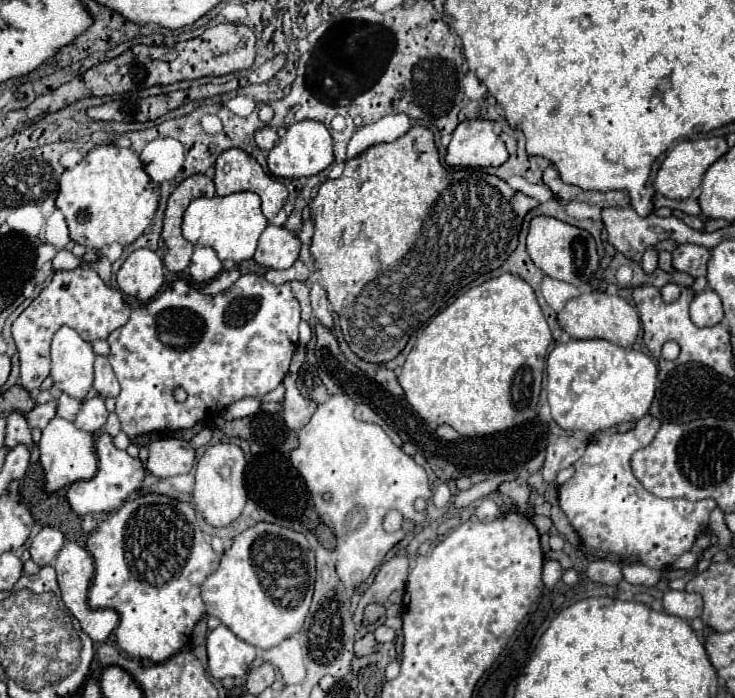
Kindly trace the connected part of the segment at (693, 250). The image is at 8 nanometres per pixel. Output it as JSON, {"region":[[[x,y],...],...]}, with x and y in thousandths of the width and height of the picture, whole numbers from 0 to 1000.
{"region":[[[922,351],[914,362],[917,383],[922,388],[933,388],[941,397],[961,394],[961,377],[966,371],[966,360],[952,351]]]}

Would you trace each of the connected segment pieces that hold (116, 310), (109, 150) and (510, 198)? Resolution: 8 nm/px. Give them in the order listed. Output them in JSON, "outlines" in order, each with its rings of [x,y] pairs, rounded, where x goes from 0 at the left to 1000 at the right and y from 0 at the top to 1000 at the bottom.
{"outlines":[[[[106,383],[101,388],[76,388],[68,408],[63,408],[16,463],[16,483],[27,511],[29,553],[38,560],[49,560],[68,537],[71,480],[84,466],[106,471],[106,480],[122,491],[128,486],[144,486],[155,471],[174,463],[174,457],[177,440],[169,434],[166,420],[147,411],[128,385]]],[[[133,208],[103,239],[84,248],[76,297],[90,311],[98,345],[117,357],[136,360],[152,348],[182,348],[207,319],[215,285],[218,271],[196,245],[185,216],[158,208]]],[[[571,179],[561,182],[552,193],[547,193],[544,199],[539,199],[533,205],[509,208],[509,211],[498,213],[495,219],[473,228],[465,254],[454,256],[454,259],[441,259],[433,271],[433,279],[427,282],[427,288],[422,294],[422,305],[427,308],[427,340],[422,348],[422,362],[424,362],[427,380],[430,380],[433,400],[446,420],[452,446],[460,448],[460,454],[463,454],[463,468],[465,468],[468,489],[473,491],[473,497],[490,514],[503,517],[503,520],[525,520],[525,517],[536,514],[552,497],[558,480],[566,477],[577,463],[582,463],[596,446],[601,446],[634,408],[639,408],[645,400],[678,385],[688,374],[688,368],[705,351],[705,334],[707,334],[713,308],[732,294],[735,294],[732,285],[724,285],[707,274],[697,274],[694,265],[675,251],[653,248],[650,242],[604,242],[599,236],[596,213],[590,211],[588,188],[580,182],[571,182]]]]}

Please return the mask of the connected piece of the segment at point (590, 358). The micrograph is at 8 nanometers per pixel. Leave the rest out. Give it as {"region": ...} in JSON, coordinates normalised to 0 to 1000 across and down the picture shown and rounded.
{"region":[[[773,486],[770,491],[759,491],[751,506],[746,509],[746,517],[743,517],[743,534],[746,534],[746,580],[751,586],[751,600],[770,617],[778,617],[778,620],[795,620],[795,623],[805,623],[811,617],[819,617],[819,615],[830,615],[830,612],[838,612],[844,606],[852,606],[852,603],[865,603],[871,597],[876,597],[887,580],[887,572],[890,572],[890,560],[893,560],[893,520],[887,517],[887,511],[876,509],[873,503],[863,503],[863,500],[849,500],[849,497],[841,497],[824,486]]]}

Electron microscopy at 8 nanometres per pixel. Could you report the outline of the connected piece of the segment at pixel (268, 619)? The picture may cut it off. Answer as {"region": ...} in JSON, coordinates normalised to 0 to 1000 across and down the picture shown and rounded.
{"region":[[[351,749],[316,775],[299,812],[275,835],[275,858],[283,881],[297,884],[329,918],[362,933],[411,901],[427,847],[427,824],[427,792],[411,764]]]}

